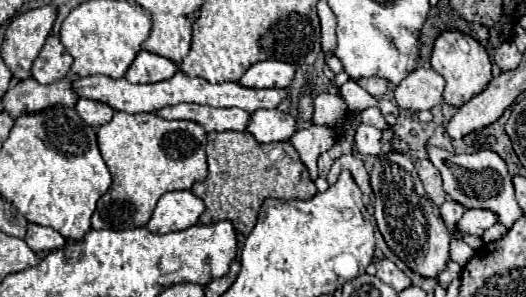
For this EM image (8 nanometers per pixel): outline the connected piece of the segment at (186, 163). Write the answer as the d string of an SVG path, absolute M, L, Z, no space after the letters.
M114 112L114 118L98 128L98 146L112 174L108 194L98 200L92 216L92 228L124 230L146 226L156 202L170 190L190 190L194 182L204 180L206 166L206 130L192 120L162 120L156 114Z

